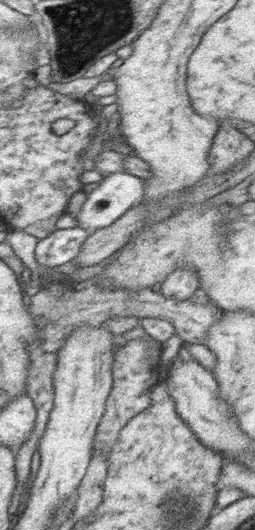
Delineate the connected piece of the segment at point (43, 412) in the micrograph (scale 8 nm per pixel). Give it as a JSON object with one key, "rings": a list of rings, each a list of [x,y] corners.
{"rings":[[[37,352],[29,364],[26,394],[32,398],[37,417],[35,427],[31,432],[30,442],[24,443],[22,452],[18,453],[20,460],[28,460],[28,472],[32,458],[32,446],[38,444],[45,431],[50,411],[53,407],[55,390],[53,389],[53,374],[57,367],[57,354]]]}

